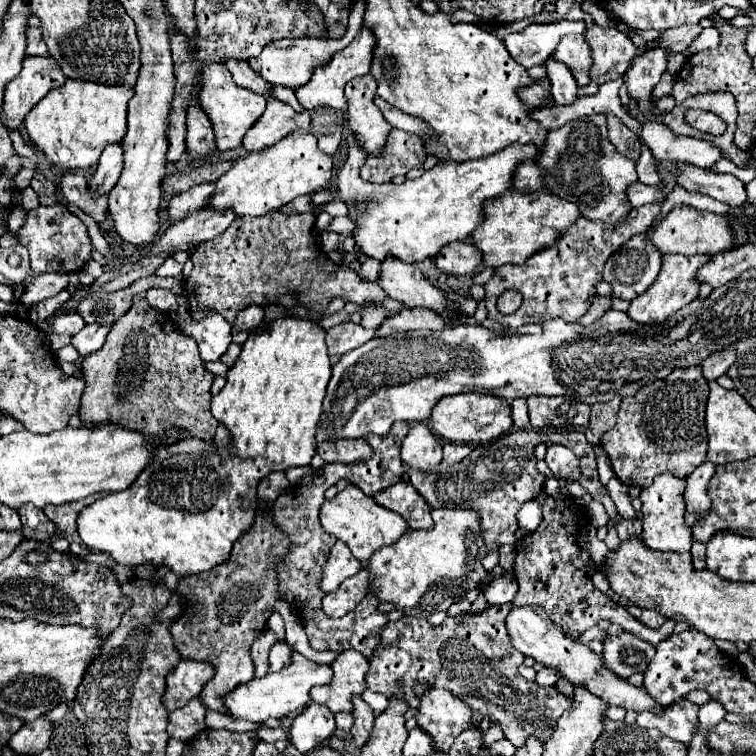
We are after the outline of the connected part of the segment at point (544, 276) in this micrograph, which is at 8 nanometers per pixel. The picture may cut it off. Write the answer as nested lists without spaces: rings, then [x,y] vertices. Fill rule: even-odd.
[[[662,203],[634,207],[620,225],[608,229],[604,229],[604,223],[580,217],[576,223],[566,227],[566,231],[562,231],[554,247],[544,247],[522,265],[498,267],[492,279],[484,285],[484,305],[488,309],[490,319],[500,321],[502,325],[506,323],[512,329],[518,329],[526,323],[540,323],[556,317],[570,323],[578,321],[590,309],[590,299],[596,297],[596,285],[602,281],[602,267],[606,259],[614,251],[618,251],[618,247],[622,247],[630,237],[644,233],[660,213],[660,207]],[[504,289],[516,289],[524,297],[522,307],[512,315],[502,315],[496,309],[496,299],[504,293]]]

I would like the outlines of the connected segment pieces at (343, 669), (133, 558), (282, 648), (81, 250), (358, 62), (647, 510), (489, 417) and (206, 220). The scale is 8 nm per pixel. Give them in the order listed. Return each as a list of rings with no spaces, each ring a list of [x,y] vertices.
[[[348,649],[342,651],[330,667],[334,669],[332,683],[324,687],[314,687],[310,691],[310,697],[314,703],[326,705],[332,713],[352,713],[354,695],[360,697],[366,691],[364,677],[368,673],[368,659],[354,649]]]
[[[280,317],[280,319],[272,321],[264,333],[250,335],[248,341],[242,345],[240,357],[236,359],[236,363],[226,373],[226,385],[212,399],[212,409],[210,409],[212,415],[216,417],[218,423],[222,423],[228,431],[232,431],[232,443],[222,449],[222,457],[218,455],[218,451],[216,453],[180,453],[180,455],[174,455],[170,459],[150,463],[128,489],[118,491],[118,493],[110,493],[110,495],[102,497],[102,499],[98,499],[92,505],[82,509],[82,513],[78,515],[78,535],[80,535],[82,543],[92,551],[104,551],[104,553],[112,555],[112,559],[116,563],[120,563],[120,565],[138,567],[138,565],[150,563],[154,569],[168,567],[178,577],[188,577],[188,575],[196,575],[196,573],[202,573],[202,571],[210,571],[216,565],[226,563],[226,557],[230,557],[232,545],[238,541],[240,535],[250,531],[250,527],[254,523],[256,509],[258,509],[256,487],[258,487],[260,479],[264,479],[272,471],[286,471],[290,467],[306,467],[306,465],[310,465],[310,461],[312,461],[312,457],[316,453],[316,447],[318,447],[316,445],[316,427],[318,427],[318,419],[320,419],[320,413],[322,413],[322,401],[324,401],[326,385],[330,381],[330,357],[326,353],[324,335],[326,335],[326,331],[322,327],[318,327],[312,321],[298,319],[298,317]]]
[[[276,643],[272,649],[270,649],[270,657],[268,657],[268,667],[270,667],[270,671],[280,671],[280,669],[284,669],[286,665],[288,665],[288,661],[290,661],[290,653],[292,653],[292,649],[286,645],[286,643]]]
[[[61,203],[52,206],[39,206],[36,209],[30,209],[26,213],[24,225],[14,233],[20,245],[24,245],[30,253],[30,267],[34,275],[42,273],[78,273],[84,269],[84,265],[92,259],[92,239],[88,235],[88,229],[82,221],[74,214],[68,214],[68,209],[64,207],[64,220],[59,221],[61,212],[57,215],[56,209],[61,209]]]
[[[362,25],[360,33],[342,49],[338,51],[332,61],[324,67],[318,67],[312,75],[312,79],[296,89],[296,97],[304,109],[314,109],[314,107],[332,107],[332,109],[344,109],[346,111],[346,99],[344,99],[344,85],[360,75],[370,73],[370,63],[372,63],[372,53],[374,53],[374,33]]]
[[[658,475],[654,483],[640,491],[642,501],[642,543],[652,551],[676,551],[686,553],[692,545],[692,531],[684,521],[686,505],[684,505],[684,479],[676,479],[674,475]]]
[[[462,393],[450,397],[446,395],[446,399],[440,399],[434,405],[434,411],[430,415],[430,427],[448,441],[458,441],[458,443],[492,441],[512,427],[510,407],[504,401],[506,399],[498,399],[494,395],[484,395],[484,393]]]
[[[194,211],[194,215],[186,215],[186,219],[174,223],[148,251],[148,255],[160,255],[164,251],[190,251],[192,245],[214,239],[224,233],[230,223],[234,223],[238,215],[230,215],[230,211],[222,211],[222,215],[214,215],[214,211]]]

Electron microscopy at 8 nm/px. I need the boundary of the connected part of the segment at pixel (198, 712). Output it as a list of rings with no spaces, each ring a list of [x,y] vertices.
[[[192,699],[186,707],[170,713],[170,717],[168,717],[168,735],[176,737],[180,741],[190,741],[200,731],[206,729],[204,715],[206,715],[206,709],[200,703],[200,699]]]

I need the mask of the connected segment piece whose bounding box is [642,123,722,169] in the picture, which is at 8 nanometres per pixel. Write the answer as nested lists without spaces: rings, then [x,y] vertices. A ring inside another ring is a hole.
[[[642,123],[642,139],[658,161],[682,161],[696,167],[712,167],[722,153],[708,141],[676,137],[662,123]]]

